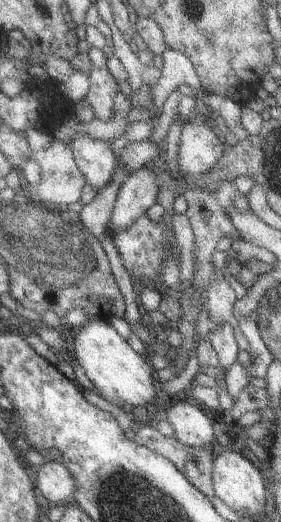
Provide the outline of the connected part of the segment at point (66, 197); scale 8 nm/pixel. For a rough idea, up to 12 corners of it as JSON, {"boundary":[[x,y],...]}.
{"boundary":[[54,139],[40,156],[39,202],[65,209],[81,200],[87,176],[71,143]]}

